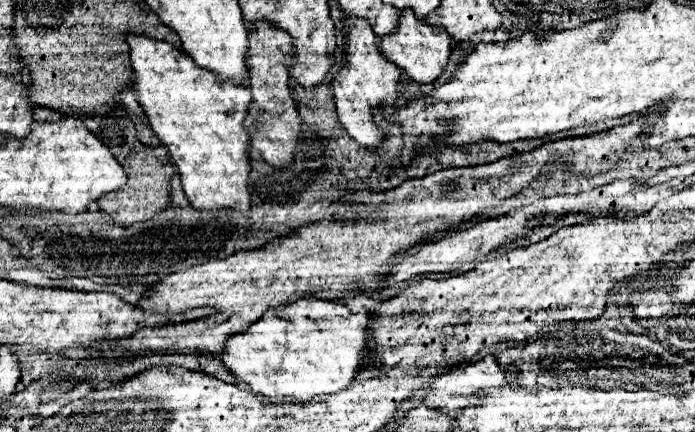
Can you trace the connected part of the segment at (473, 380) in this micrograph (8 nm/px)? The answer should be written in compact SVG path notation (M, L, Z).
M486 355L478 359L476 363L470 363L468 367L450 369L447 373L434 376L426 391L423 400L424 405L431 409L442 409L443 411L455 411L460 413L470 403L477 403L479 399L475 392L490 389L490 387L502 387L502 385L514 385L520 379L520 371L514 365L502 367L494 355Z

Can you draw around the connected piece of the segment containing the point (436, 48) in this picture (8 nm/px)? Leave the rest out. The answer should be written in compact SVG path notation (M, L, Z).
M402 11L400 23L394 35L388 35L380 41L382 55L398 65L402 71L408 73L410 79L414 79L420 85L434 83L436 77L442 75L444 67L448 65L450 51L452 51L452 37L442 27L432 27L424 21L418 21L412 11Z

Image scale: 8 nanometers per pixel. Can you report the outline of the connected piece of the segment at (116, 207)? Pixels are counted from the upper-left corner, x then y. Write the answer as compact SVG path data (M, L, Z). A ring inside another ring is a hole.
M136 161L126 165L128 183L124 189L104 195L104 199L98 199L98 205L102 211L106 211L118 225L132 225L136 221L148 221L154 215L166 211L170 207L170 181L172 181L172 163L170 161Z

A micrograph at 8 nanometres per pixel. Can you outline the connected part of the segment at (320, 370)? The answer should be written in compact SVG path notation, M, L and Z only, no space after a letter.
M304 297L286 307L280 305L276 309L268 309L244 333L232 335L232 339L226 341L224 353L218 357L222 359L226 369L232 371L238 377L238 381L244 381L254 393L266 395L270 399L290 397L294 401L310 401L316 395L338 393L342 389L348 389L356 381L356 375L366 369L366 361L382 361L376 351L374 329L370 327L370 323L372 315L368 311L352 313L344 303Z

